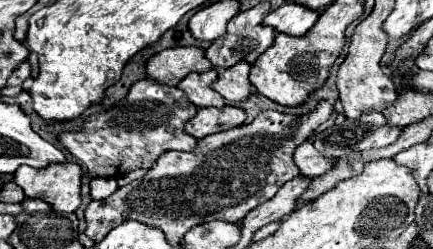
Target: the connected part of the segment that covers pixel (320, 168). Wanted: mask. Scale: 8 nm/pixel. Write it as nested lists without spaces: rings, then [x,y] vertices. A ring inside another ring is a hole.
[[[310,141],[302,143],[296,149],[294,161],[298,163],[300,173],[306,175],[306,177],[318,177],[318,175],[326,173],[330,167],[334,167],[334,163],[336,163],[334,157],[326,157],[322,153],[318,153]]]

